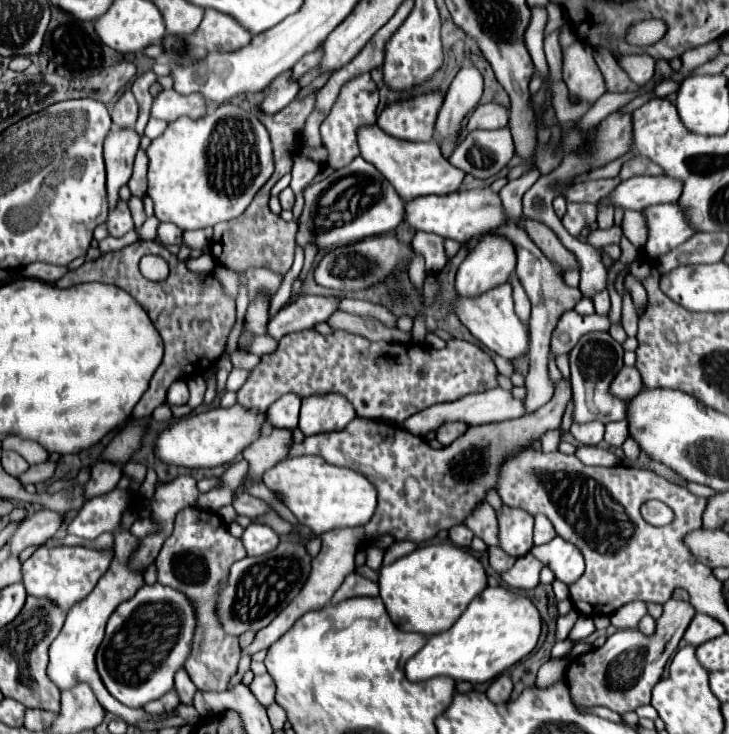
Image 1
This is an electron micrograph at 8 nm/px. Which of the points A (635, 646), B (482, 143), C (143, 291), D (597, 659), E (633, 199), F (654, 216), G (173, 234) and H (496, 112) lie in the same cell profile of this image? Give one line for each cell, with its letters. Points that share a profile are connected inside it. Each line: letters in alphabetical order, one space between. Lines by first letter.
A D
B
C
E
F
G
H

